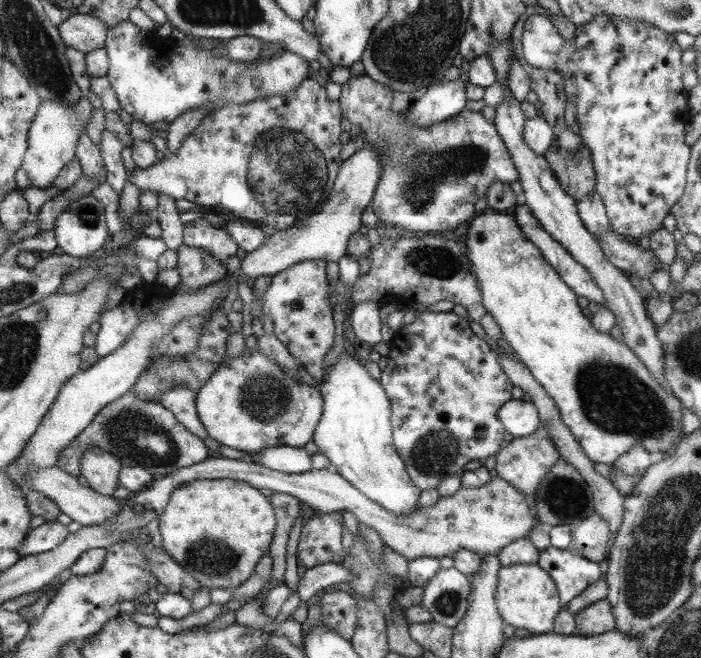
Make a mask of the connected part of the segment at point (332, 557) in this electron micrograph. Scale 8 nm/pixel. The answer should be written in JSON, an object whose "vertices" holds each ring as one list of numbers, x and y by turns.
{"vertices":[[341,512,321,513,302,526,296,561,303,568,319,564,341,563,345,552,341,548,343,532]]}

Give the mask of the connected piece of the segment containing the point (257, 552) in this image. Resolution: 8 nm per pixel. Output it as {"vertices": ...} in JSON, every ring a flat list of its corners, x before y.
{"vertices":[[228,478,192,480,191,484,176,488,171,493,163,513,157,520,162,548,185,570,185,573,192,574,201,586,209,590,233,590,252,576,256,564,268,554,276,520,271,505,265,496,259,494,259,489,255,490,252,485,240,480]]}

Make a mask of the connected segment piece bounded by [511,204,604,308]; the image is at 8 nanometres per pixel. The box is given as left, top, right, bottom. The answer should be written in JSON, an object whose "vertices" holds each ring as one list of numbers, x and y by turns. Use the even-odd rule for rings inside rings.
{"vertices":[[518,204,511,216,520,225,521,232,527,240,543,253,545,260,560,275,560,279,572,289,577,296,587,298,590,307,603,307,604,296,601,289,595,284,593,277,584,266,581,266,556,240,553,240,545,232,540,224,533,218,529,208,524,204]]}

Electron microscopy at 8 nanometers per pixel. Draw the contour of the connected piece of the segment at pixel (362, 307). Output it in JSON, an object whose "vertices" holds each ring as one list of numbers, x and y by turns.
{"vertices":[[364,300,355,303,350,313,349,324,352,330,360,340,362,345,374,345,381,342,381,334,379,333,379,309,383,300]]}

